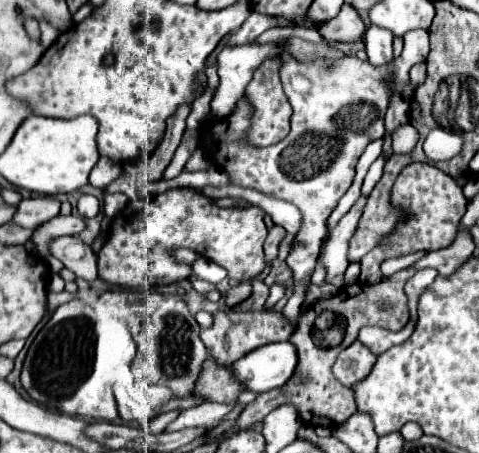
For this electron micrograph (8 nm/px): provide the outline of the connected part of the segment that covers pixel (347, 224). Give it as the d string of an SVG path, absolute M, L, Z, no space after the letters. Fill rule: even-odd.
M361 195L357 199L357 203L351 207L351 211L331 231L329 241L327 241L325 249L323 249L321 263L327 269L327 277L325 279L329 279L337 287L343 287L343 275L345 275L345 269L349 265L349 261L347 261L347 243L349 243L349 237L357 229L357 223L359 223L359 217L363 213L365 203L367 203L367 197Z

